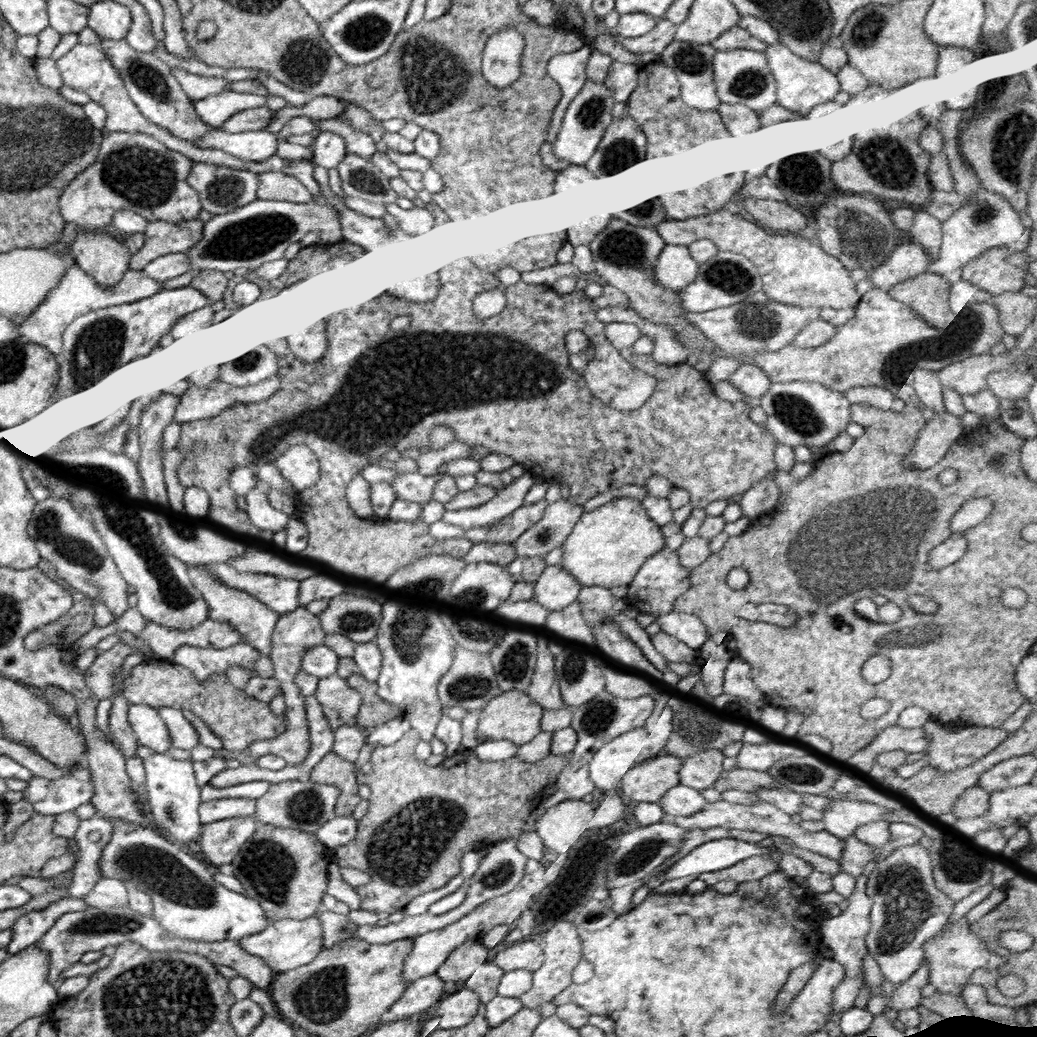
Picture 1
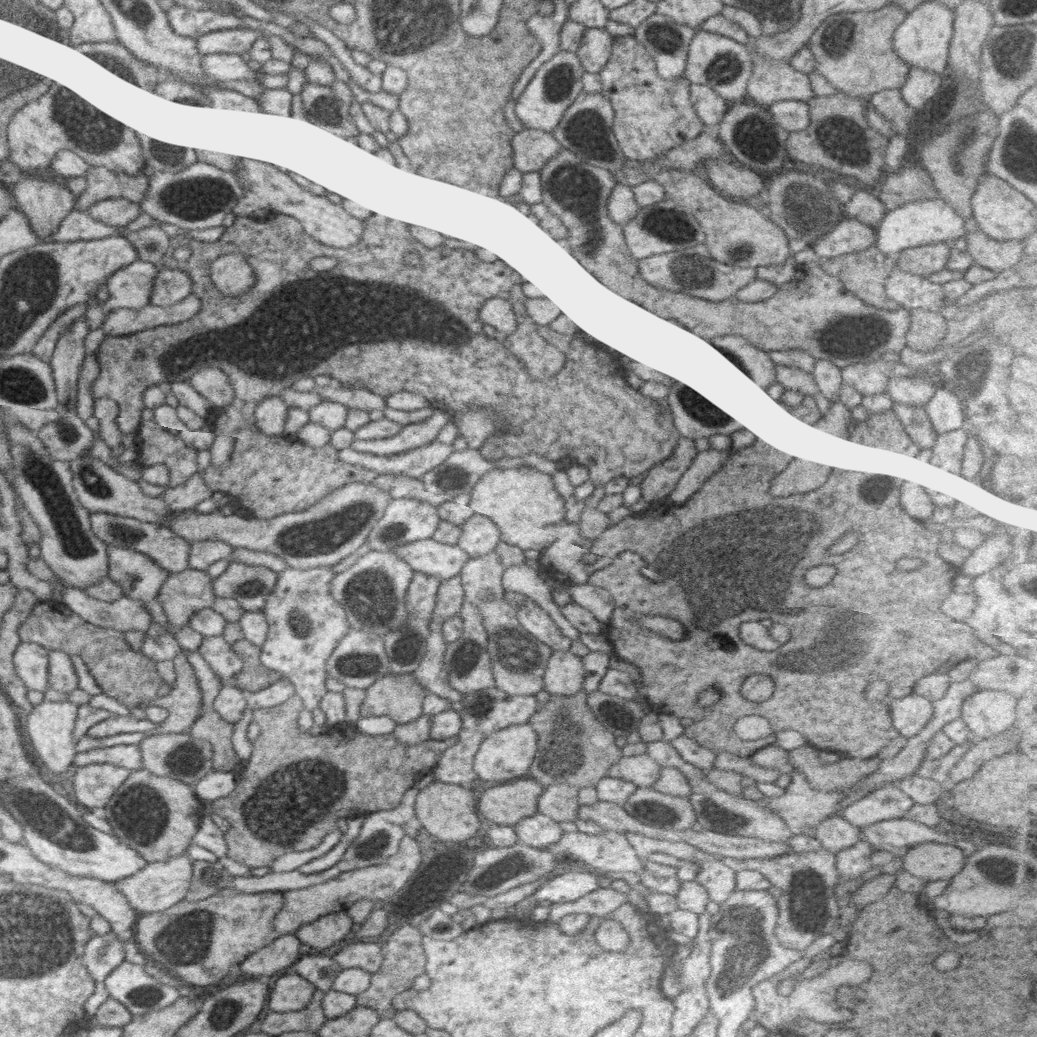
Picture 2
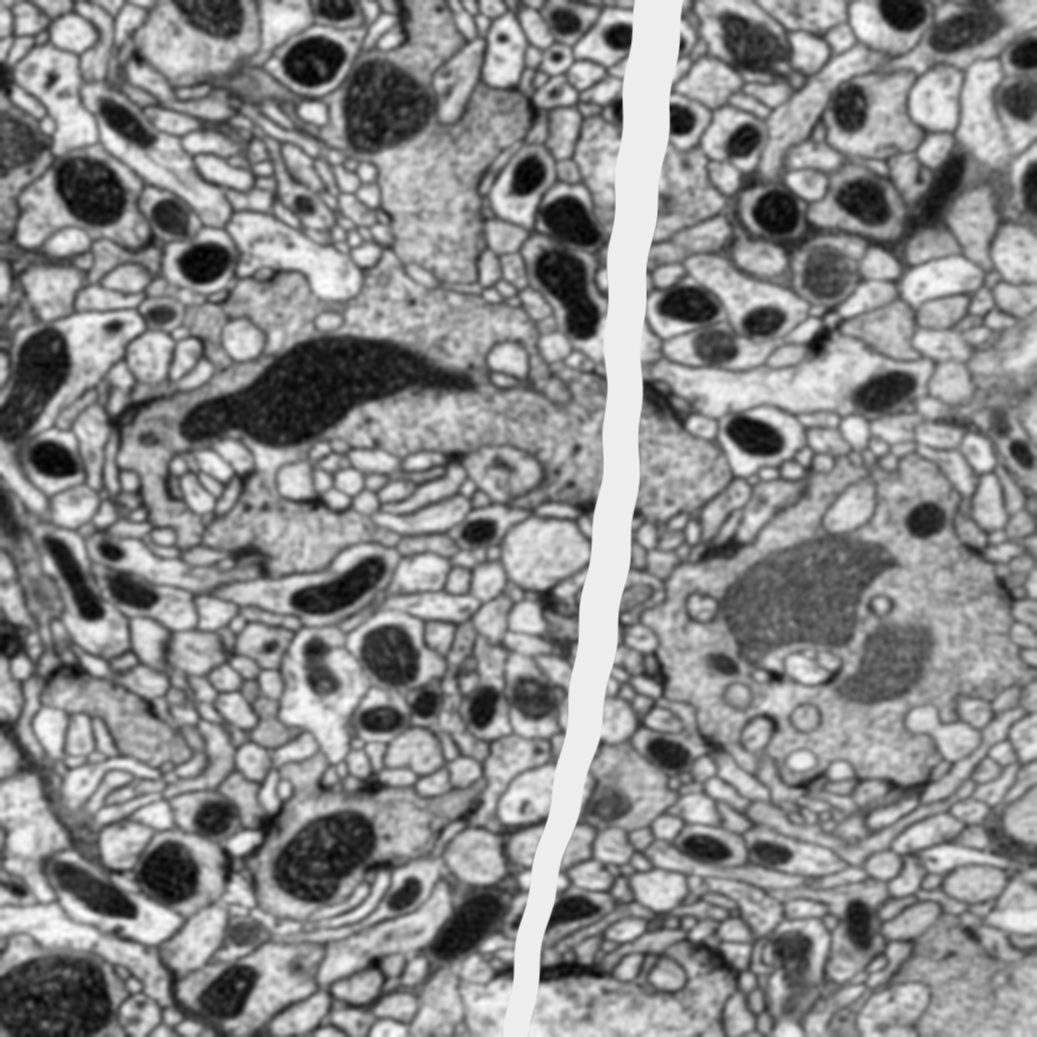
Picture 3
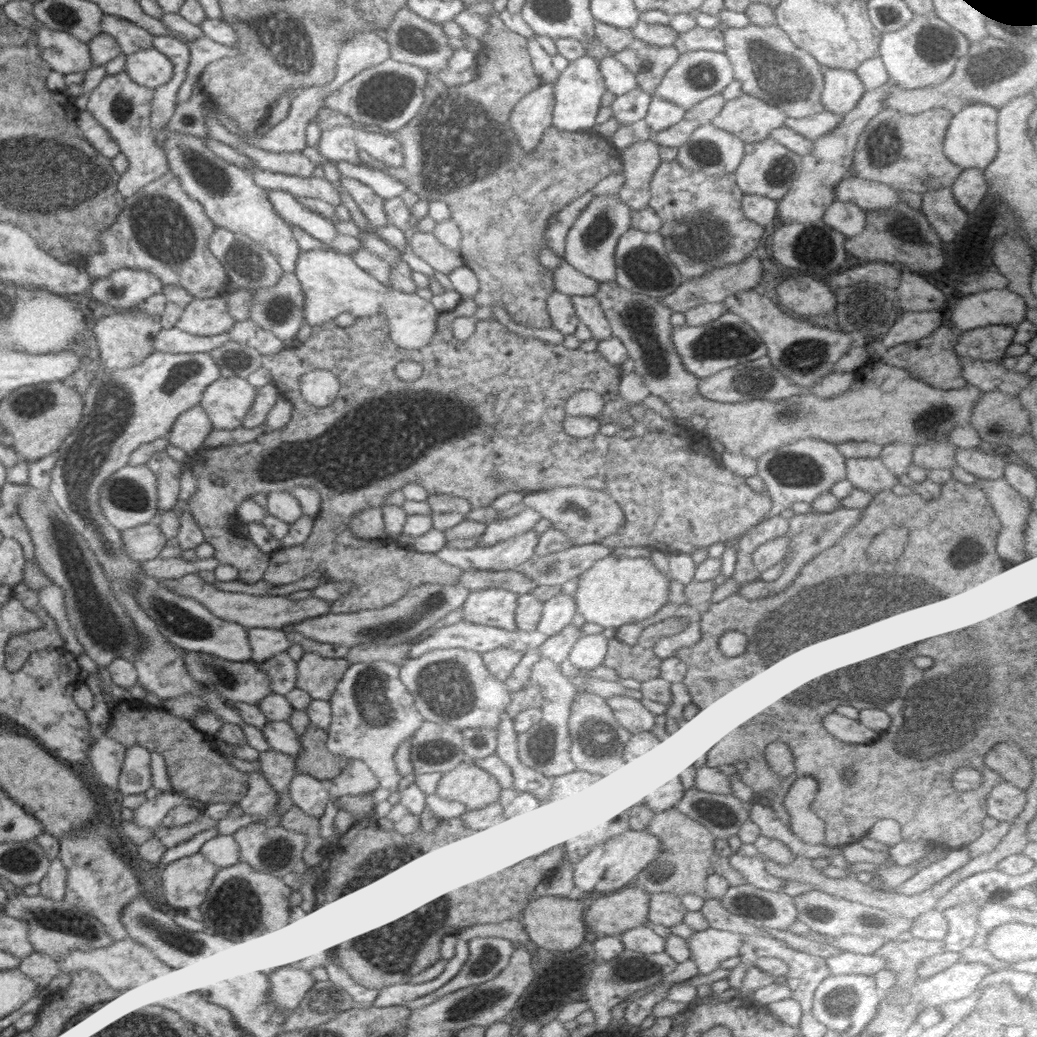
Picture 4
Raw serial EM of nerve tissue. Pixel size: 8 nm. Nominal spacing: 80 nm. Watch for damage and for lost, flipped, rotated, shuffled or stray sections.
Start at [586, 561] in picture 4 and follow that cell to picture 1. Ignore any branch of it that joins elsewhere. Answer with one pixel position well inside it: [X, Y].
[558, 521]

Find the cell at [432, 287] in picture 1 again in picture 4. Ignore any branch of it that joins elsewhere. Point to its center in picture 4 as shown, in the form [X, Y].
[332, 283]

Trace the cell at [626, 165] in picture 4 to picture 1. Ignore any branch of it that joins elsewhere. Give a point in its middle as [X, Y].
[622, 78]

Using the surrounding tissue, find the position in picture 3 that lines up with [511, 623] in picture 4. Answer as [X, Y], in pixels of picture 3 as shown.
[449, 589]

